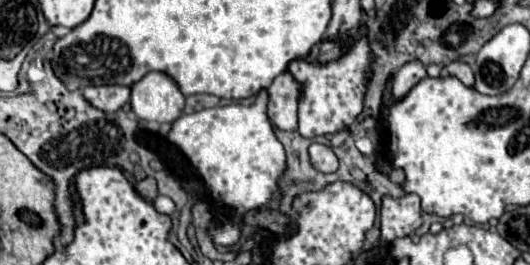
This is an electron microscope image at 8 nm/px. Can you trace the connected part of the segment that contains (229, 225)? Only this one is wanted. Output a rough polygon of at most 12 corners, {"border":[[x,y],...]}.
{"border":[[267,92],[173,122],[169,140],[229,216],[207,234],[241,242],[275,198],[285,148]]}

